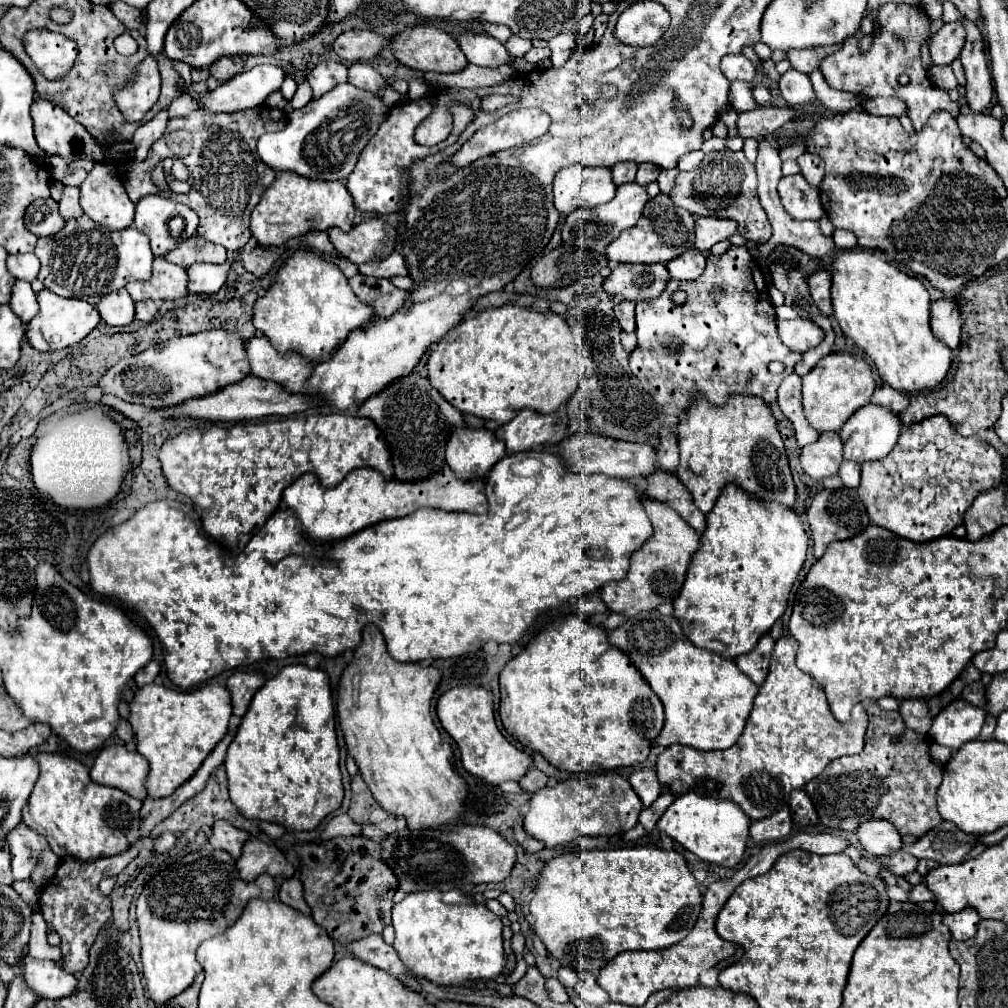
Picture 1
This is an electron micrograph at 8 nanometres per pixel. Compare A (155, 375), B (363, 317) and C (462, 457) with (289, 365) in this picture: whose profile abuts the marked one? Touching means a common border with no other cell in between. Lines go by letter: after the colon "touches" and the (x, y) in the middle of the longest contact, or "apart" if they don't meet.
A: touches (246, 358)
B: touches (286, 354)
C: apart

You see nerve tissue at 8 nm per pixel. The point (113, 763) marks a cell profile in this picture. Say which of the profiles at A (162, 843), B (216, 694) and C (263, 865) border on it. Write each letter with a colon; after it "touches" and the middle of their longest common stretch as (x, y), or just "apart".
A: apart
B: touches (148, 771)
C: apart

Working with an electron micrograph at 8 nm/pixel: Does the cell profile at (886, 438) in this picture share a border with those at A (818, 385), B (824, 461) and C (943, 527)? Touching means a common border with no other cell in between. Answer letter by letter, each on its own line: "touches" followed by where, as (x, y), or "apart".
A: touches (852, 414)
B: touches (842, 444)
C: touches (889, 451)

